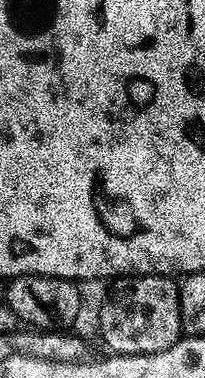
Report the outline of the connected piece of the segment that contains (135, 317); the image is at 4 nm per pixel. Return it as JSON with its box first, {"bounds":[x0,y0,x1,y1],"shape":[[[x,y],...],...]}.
{"bounds":[100,274,182,354],"shape":[[[128,274],[115,281],[116,289],[100,316],[104,338],[116,354],[125,352],[161,352],[175,344],[182,335],[180,327],[180,284],[168,274]]]}

